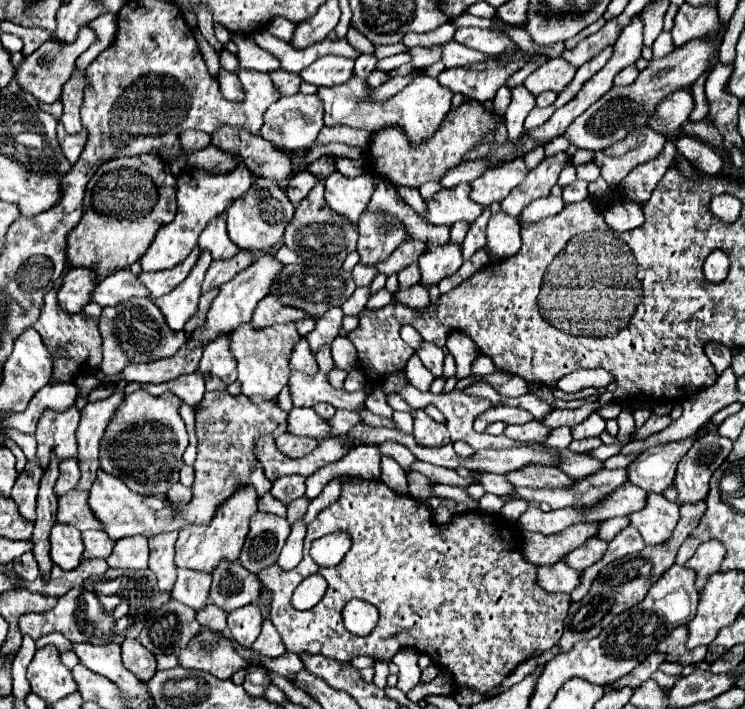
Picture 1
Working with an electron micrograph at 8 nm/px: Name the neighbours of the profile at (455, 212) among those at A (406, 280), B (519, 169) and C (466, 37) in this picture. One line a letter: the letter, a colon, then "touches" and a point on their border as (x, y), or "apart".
A: apart
B: touches (473, 199)
C: apart

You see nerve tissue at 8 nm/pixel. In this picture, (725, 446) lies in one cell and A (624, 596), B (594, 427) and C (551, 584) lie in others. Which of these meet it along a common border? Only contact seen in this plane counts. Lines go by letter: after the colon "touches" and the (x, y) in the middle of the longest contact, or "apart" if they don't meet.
A: touches (692, 502)
B: apart
C: apart

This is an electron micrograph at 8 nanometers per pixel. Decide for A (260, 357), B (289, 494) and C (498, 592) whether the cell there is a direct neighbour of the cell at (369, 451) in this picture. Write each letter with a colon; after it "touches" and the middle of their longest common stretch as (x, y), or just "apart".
A: apart
B: touches (305, 485)
C: touches (364, 477)

